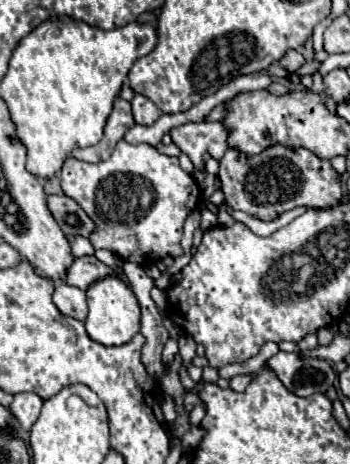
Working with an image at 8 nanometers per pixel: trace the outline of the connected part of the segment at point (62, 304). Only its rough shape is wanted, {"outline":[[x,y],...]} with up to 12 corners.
{"outline":[[64,281],[56,283],[54,305],[68,317],[84,321],[86,295]]}

